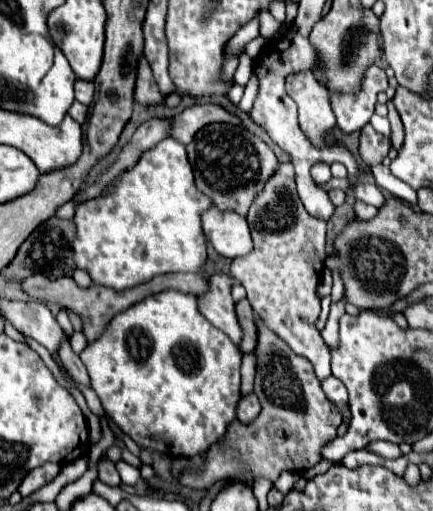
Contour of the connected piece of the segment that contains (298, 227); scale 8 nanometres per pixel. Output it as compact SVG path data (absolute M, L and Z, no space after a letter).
M282 163L278 173L266 183L264 193L254 199L248 213L248 225L254 239L254 251L246 257L236 257L230 273L248 291L254 313L258 313L294 353L304 355L314 365L316 377L322 381L332 375L330 351L320 337L320 331L314 327L320 315L316 285L326 259L326 221L318 221L306 213L296 193L294 169L290 163Z

